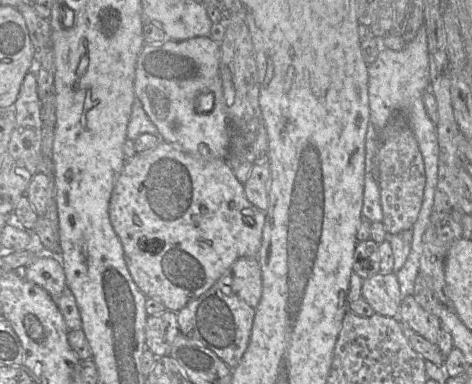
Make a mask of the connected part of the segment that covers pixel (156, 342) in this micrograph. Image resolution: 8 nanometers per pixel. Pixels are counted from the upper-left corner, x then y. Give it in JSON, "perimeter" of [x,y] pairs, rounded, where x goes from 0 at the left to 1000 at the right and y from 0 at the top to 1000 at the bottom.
{"perimeter":[[[352,807],[314,823],[307,852],[309,906],[333,932],[358,924],[362,898],[379,870],[375,813]]]}

